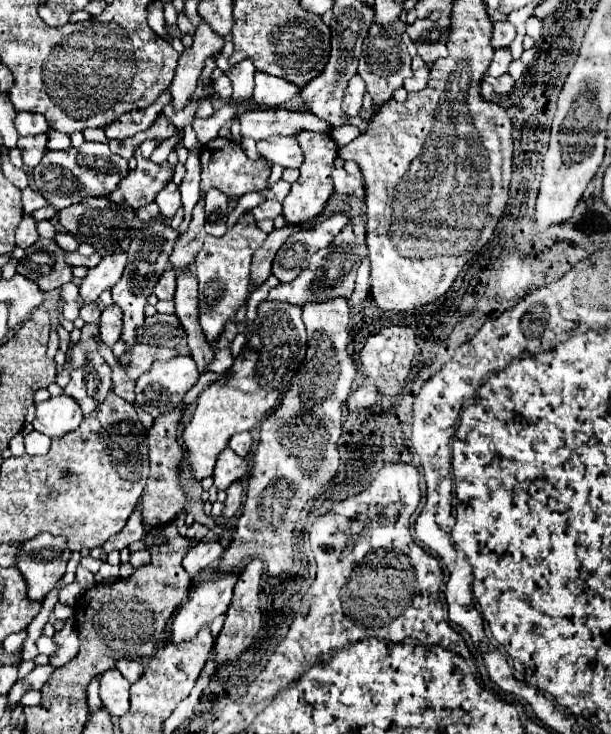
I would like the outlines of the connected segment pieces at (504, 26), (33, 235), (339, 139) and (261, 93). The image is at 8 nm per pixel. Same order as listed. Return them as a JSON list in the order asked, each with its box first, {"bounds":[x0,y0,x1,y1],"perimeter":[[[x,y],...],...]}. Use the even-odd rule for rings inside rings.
[{"bounds":[492,21,516,49],"perimeter":[[[494,21],[492,23],[492,47],[498,49],[498,47],[510,47],[510,43],[514,41],[516,37],[516,29],[512,23],[508,21]]]},{"bounds":[16,213,40,249],"perimeter":[[[26,213],[16,227],[16,245],[22,247],[22,249],[28,249],[38,239],[40,239],[40,235],[36,231],[36,219],[30,213]]]},{"bounds":[330,125,360,147],"perimeter":[[[342,125],[342,127],[338,127],[338,129],[330,129],[330,137],[332,137],[340,147],[346,145],[346,143],[350,143],[350,141],[354,141],[358,135],[360,135],[360,129],[354,127],[354,125]]]},{"bounds":[252,73,298,109],"perimeter":[[[256,73],[256,87],[252,95],[252,103],[260,109],[272,109],[284,105],[288,99],[298,95],[298,87],[294,83],[288,83],[282,77],[266,75],[266,73]]]}]

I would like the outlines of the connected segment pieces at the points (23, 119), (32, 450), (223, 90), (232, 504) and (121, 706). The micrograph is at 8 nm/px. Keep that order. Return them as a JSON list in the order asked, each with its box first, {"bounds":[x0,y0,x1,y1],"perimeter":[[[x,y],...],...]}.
[{"bounds":[16,111,48,137],"perimeter":[[[22,111],[22,113],[16,115],[16,129],[18,129],[20,135],[32,137],[32,135],[46,133],[48,131],[48,123],[38,113],[26,113],[26,111]]]},{"bounds":[24,431,50,455],"perimeter":[[[38,431],[26,433],[24,435],[24,443],[26,443],[26,453],[28,455],[46,455],[50,449],[50,439]]]},{"bounds":[214,75,232,99],"perimeter":[[[226,75],[218,77],[218,79],[214,81],[214,91],[220,95],[220,99],[230,99],[230,95],[232,95],[232,85],[230,85],[230,79],[228,79]]]},{"bounds":[222,483,242,519],"perimeter":[[[232,483],[226,493],[228,493],[228,497],[226,497],[226,501],[224,501],[222,517],[224,517],[224,519],[230,519],[230,517],[234,517],[234,513],[238,511],[238,507],[240,507],[240,503],[242,503],[242,485],[240,485],[240,483]]]},{"bounds":[100,669,130,717],"perimeter":[[[108,669],[106,673],[102,673],[100,697],[112,717],[126,715],[126,711],[130,707],[128,691],[130,691],[130,683],[128,683],[128,679],[122,677],[122,673],[118,669]]]}]

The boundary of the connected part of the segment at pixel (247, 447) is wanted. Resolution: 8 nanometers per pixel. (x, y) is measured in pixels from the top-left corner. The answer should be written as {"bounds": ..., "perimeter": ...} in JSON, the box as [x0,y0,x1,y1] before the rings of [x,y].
{"bounds":[228,433,252,457],"perimeter":[[[238,433],[230,439],[228,447],[232,451],[236,451],[240,457],[248,457],[250,451],[252,451],[252,435],[250,433]]]}

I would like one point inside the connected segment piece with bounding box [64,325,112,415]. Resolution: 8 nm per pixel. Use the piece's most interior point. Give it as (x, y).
(90, 383)

